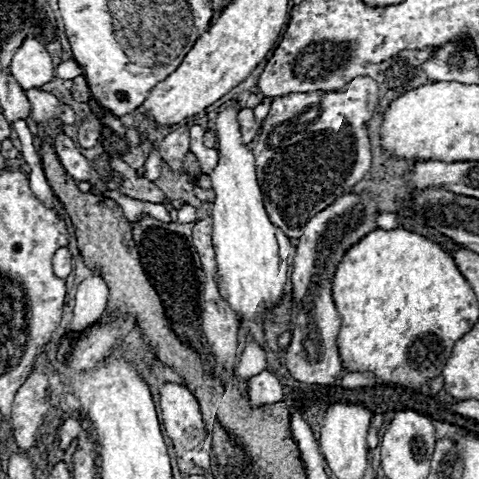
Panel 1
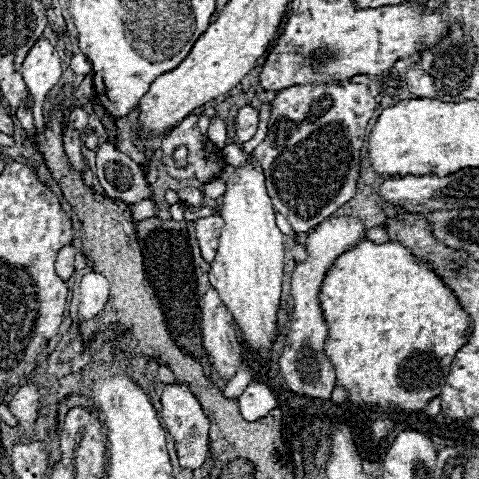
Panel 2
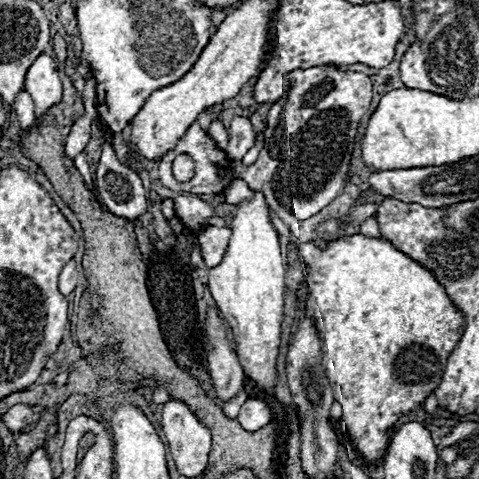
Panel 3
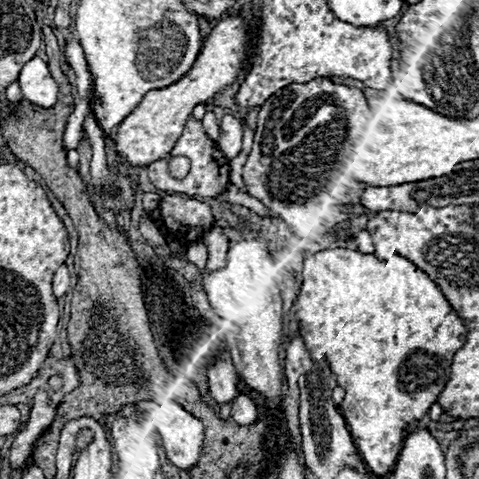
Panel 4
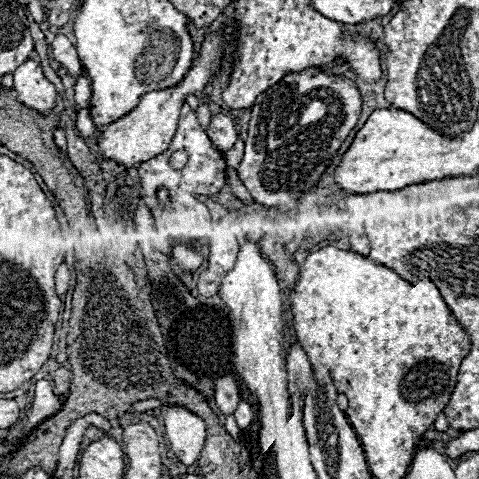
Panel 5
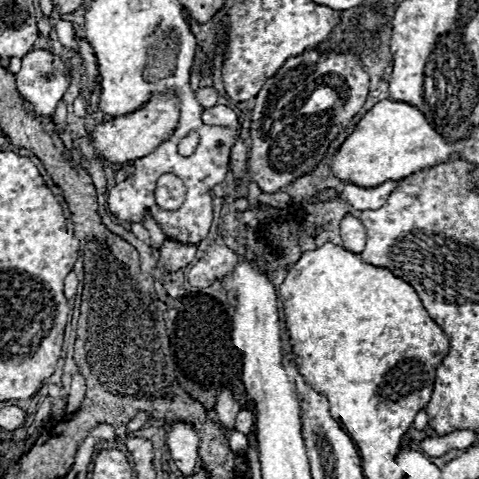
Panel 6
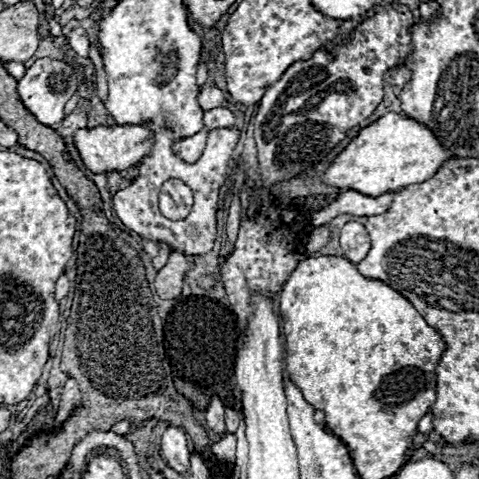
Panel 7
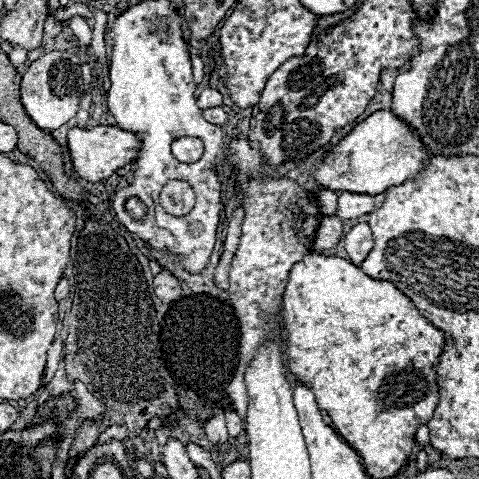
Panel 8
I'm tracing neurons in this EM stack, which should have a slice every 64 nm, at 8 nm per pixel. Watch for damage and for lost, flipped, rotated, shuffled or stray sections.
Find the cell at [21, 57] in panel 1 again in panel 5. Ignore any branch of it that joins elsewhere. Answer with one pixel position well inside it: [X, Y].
[35, 91]

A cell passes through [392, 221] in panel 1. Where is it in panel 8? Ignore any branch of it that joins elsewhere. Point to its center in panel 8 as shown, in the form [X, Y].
[359, 243]

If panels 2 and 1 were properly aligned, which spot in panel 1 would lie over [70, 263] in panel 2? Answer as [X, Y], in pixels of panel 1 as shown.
[68, 268]

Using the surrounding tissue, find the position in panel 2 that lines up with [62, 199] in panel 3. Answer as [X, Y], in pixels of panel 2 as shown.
[61, 189]

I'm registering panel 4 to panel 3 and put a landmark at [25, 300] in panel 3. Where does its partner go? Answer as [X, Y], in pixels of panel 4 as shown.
[18, 299]

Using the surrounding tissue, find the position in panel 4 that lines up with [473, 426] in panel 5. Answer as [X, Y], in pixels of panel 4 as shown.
[466, 418]

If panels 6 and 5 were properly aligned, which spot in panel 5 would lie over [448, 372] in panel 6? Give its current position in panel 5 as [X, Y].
[467, 374]

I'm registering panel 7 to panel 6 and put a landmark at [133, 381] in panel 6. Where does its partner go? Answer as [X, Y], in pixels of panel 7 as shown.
[126, 377]

